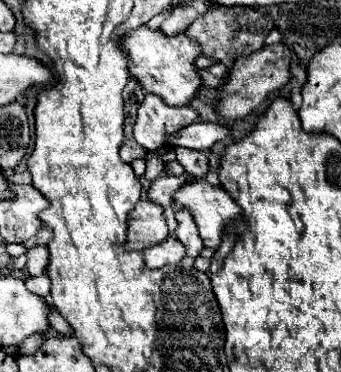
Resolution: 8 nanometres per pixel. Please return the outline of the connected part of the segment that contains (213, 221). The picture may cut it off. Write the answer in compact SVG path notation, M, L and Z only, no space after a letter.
M194 178L188 184L180 186L176 196L172 198L172 204L174 204L176 210L186 208L190 212L190 216L196 220L196 226L198 226L200 238L204 242L204 248L220 246L220 236L226 230L226 226L230 222L234 222L238 216L242 216L242 210L236 206L236 202L230 198L230 194L224 192L224 188L220 188L220 186L208 184L204 178L200 178L200 180Z

